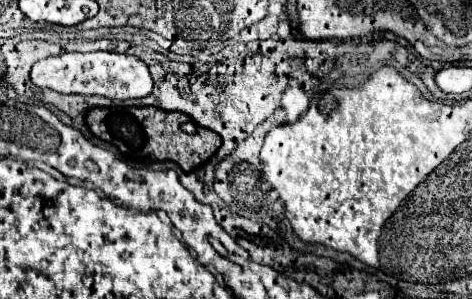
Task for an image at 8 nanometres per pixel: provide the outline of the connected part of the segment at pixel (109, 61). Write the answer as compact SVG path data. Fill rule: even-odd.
M63 53L57 57L41 59L31 69L31 81L37 87L47 87L57 93L75 95L101 95L107 99L131 99L147 97L153 89L153 79L147 65L133 57L121 53Z

